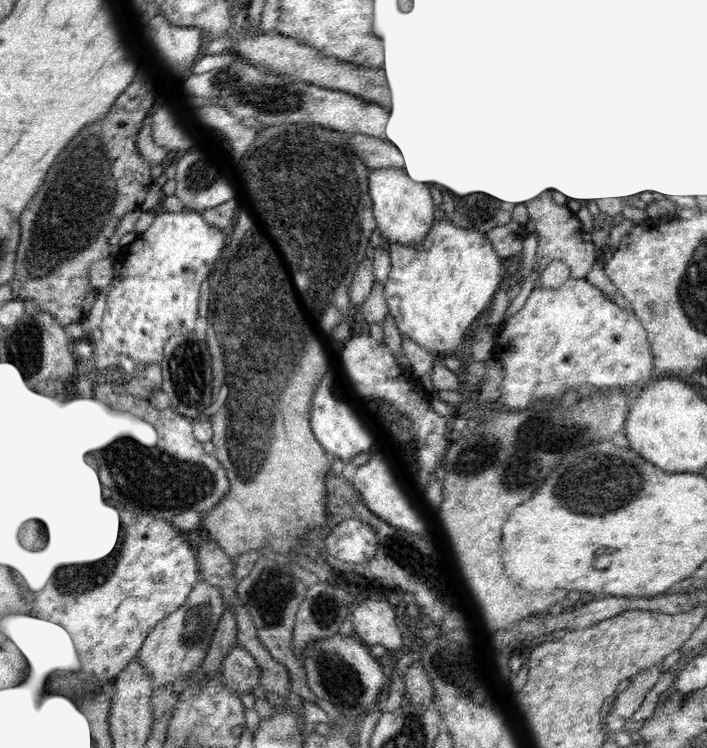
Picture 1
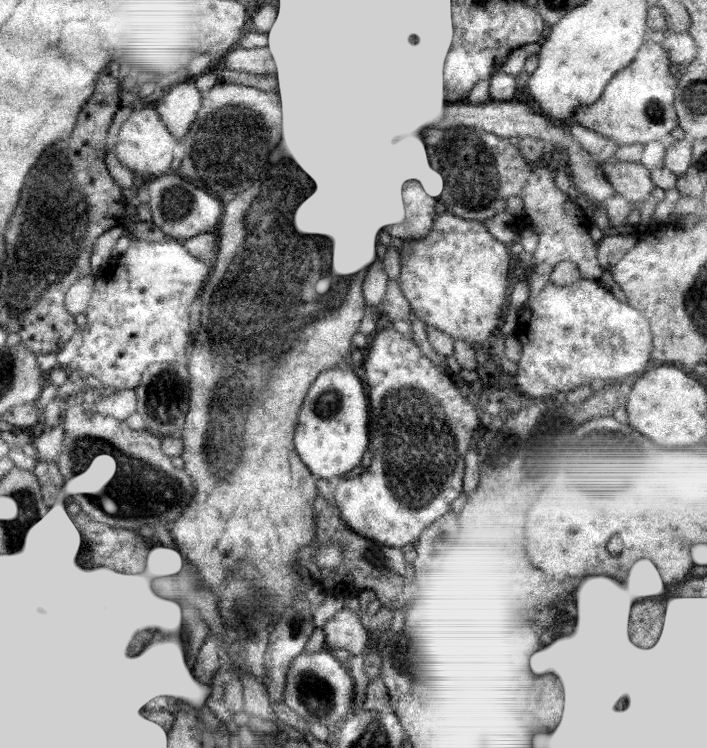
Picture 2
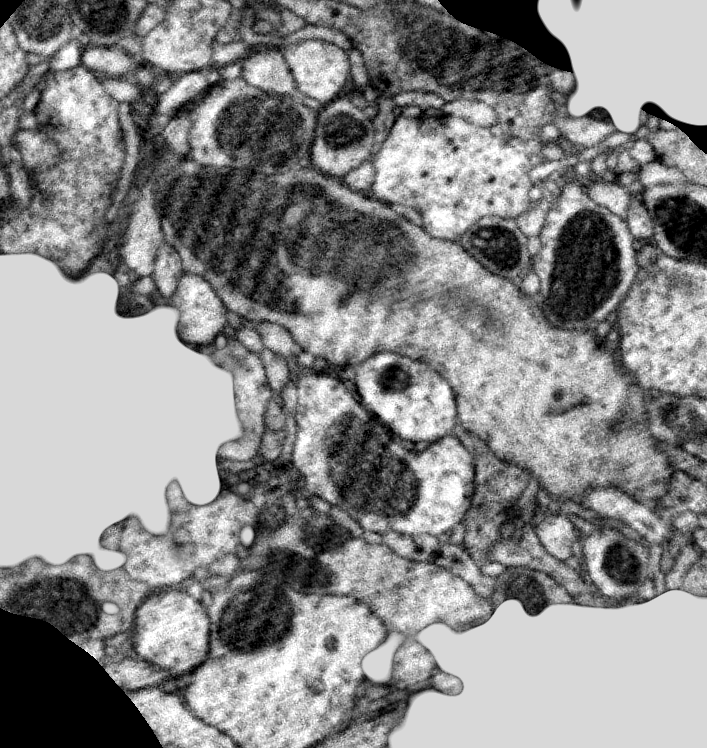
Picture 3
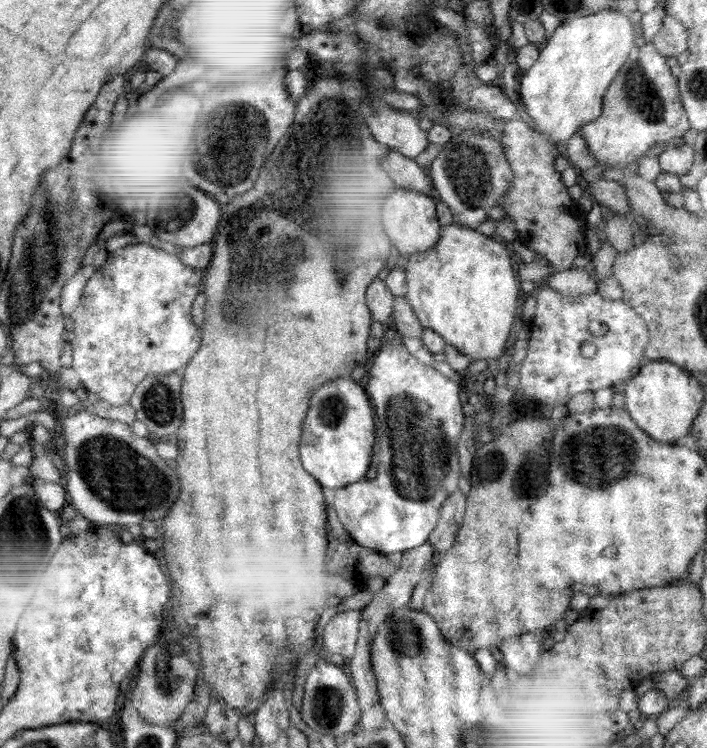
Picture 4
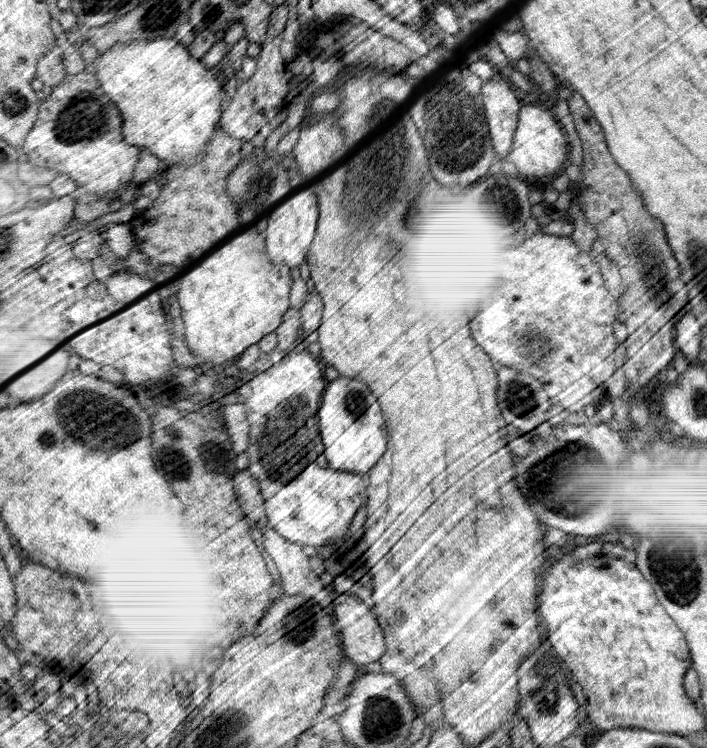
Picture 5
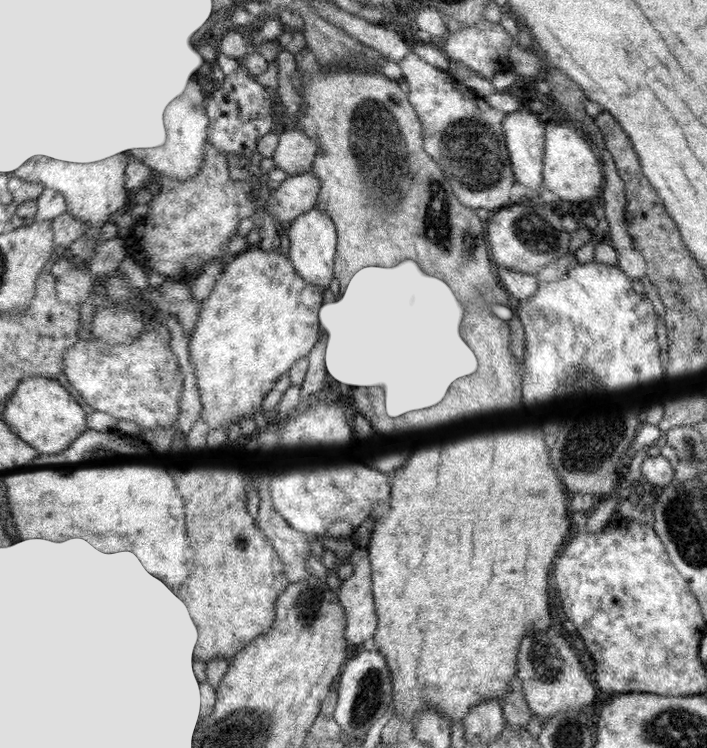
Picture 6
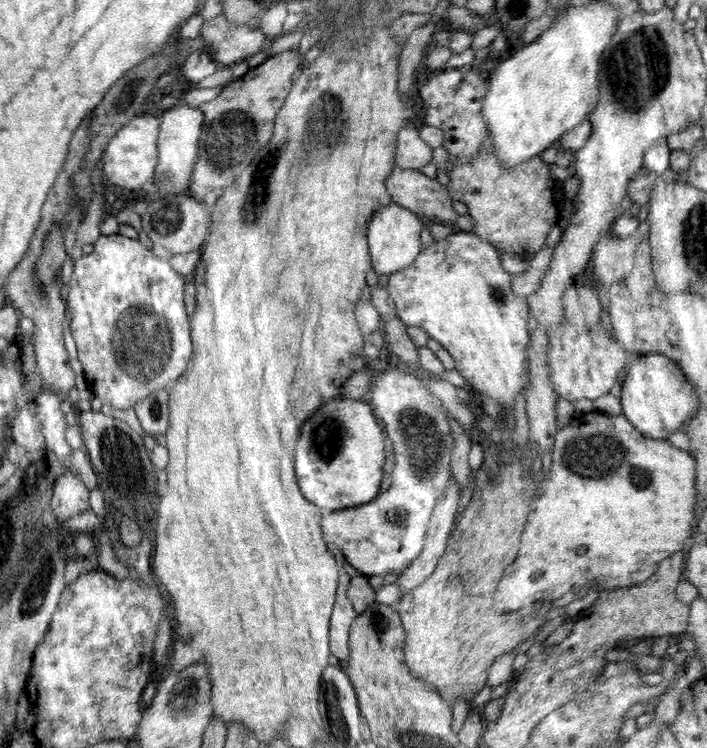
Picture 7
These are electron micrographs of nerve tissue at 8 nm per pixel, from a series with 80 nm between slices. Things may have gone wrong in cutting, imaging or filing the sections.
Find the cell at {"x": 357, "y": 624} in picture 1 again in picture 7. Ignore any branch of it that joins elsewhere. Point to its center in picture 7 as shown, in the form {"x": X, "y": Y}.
{"x": 337, "y": 637}

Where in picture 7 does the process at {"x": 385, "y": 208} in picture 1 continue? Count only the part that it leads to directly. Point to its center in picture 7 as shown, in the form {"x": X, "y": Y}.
{"x": 392, "y": 233}

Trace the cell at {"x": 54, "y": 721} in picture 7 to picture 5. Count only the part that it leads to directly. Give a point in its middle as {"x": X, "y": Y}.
{"x": 601, "y": 617}

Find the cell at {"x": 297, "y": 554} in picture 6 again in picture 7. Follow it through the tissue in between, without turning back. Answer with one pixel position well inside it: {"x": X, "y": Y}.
{"x": 443, "y": 511}

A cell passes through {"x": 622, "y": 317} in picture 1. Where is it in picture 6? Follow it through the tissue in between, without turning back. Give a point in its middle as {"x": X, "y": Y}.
{"x": 136, "y": 383}

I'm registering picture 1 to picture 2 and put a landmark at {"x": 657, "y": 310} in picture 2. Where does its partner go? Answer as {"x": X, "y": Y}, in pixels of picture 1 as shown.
{"x": 652, "y": 307}

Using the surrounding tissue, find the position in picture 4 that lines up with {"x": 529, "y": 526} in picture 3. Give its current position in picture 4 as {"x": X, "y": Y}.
{"x": 353, "y": 606}

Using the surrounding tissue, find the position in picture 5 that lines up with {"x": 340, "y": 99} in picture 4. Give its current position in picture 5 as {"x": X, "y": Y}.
{"x": 384, "y": 106}

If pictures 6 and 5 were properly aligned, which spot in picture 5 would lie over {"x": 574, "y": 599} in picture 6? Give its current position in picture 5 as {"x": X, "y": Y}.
{"x": 566, "y": 634}

